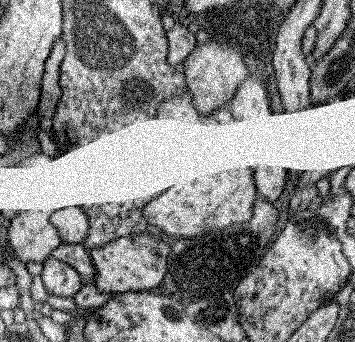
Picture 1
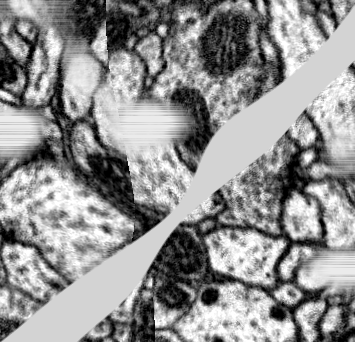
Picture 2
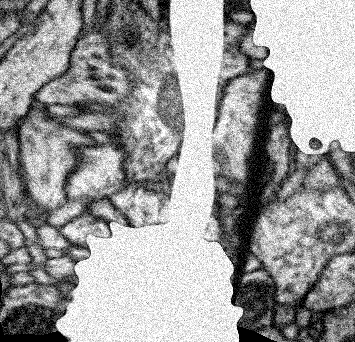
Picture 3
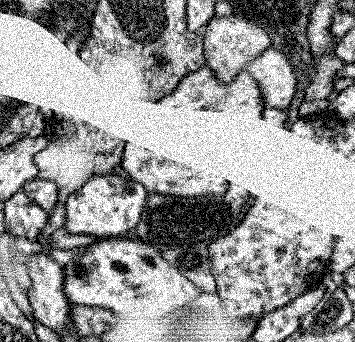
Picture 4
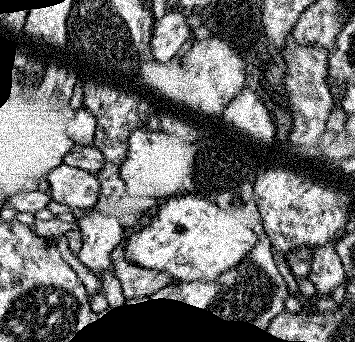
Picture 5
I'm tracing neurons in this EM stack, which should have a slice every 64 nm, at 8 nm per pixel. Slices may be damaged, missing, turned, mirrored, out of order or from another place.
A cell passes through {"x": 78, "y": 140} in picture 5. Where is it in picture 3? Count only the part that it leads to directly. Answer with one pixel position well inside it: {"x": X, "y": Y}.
{"x": 102, "y": 178}

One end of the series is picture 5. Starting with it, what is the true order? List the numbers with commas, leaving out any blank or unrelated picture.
5, 4, 1, 2, 3

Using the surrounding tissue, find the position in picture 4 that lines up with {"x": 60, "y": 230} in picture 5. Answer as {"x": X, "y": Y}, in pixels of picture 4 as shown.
{"x": 7, "y": 264}

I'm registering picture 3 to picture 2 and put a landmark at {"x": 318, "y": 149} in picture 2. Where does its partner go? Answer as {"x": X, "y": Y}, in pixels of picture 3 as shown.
{"x": 38, "y": 102}

